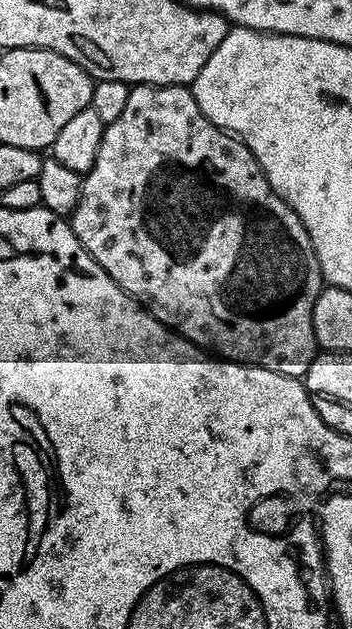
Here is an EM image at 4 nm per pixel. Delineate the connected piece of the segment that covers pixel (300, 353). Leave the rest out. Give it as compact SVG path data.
M143 83L141 85L131 86L130 96L124 105L124 109L120 113L120 117L116 117L116 121L112 121L103 126L100 149L96 149L96 161L92 165L92 169L82 176L82 192L80 193L80 199L76 201L76 209L68 217L68 222L71 229L76 233L80 245L84 245L84 249L87 253L102 266L104 273L108 273L108 277L112 277L112 281L125 293L125 295L129 295L130 298L135 299L140 306L145 307L147 313L154 319L161 321L164 326L170 328L174 334L182 336L182 338L186 339L188 342L193 343L194 346L203 348L207 352L213 353L215 356L223 359L229 359L235 363L248 363L252 367L272 369L272 373L280 373L281 375L287 375L293 379L302 379L306 374L306 370L312 365L312 361L316 357L316 344L314 342L314 330L312 329L312 309L316 305L316 297L322 291L324 280L322 278L320 257L312 249L312 241L308 237L308 229L306 228L306 225L300 221L300 217L297 213L290 210L289 202L283 199L279 192L272 189L266 172L260 169L256 157L247 147L245 147L245 145L243 145L241 139L231 135L228 131L222 131L216 125L212 125L212 121L208 121L208 117L204 117L200 105L196 105L196 97L189 86L155 87L153 83Z

